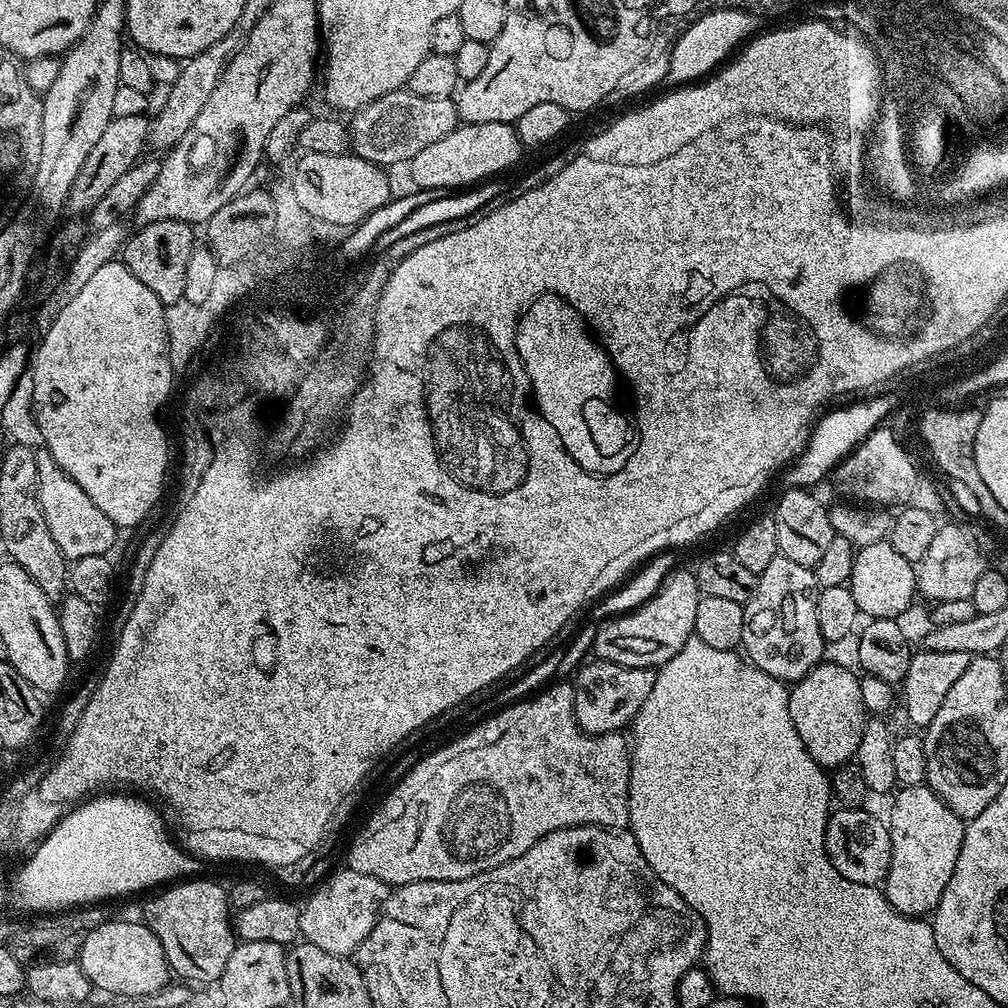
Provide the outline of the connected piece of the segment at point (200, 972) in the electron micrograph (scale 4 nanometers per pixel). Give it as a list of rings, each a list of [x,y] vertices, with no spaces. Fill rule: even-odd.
[[[188,878],[157,891],[153,895],[157,896],[145,906],[143,916],[148,929],[162,942],[169,969],[175,975],[177,972],[181,981],[193,980],[196,986],[219,981],[238,943],[225,885],[202,879]]]

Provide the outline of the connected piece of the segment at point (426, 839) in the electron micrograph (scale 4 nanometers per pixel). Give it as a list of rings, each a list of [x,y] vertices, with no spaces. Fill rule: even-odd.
[[[552,682],[543,690],[511,705],[512,724],[508,724],[508,732],[498,732],[500,744],[492,741],[492,748],[486,747],[481,737],[464,736],[437,752],[421,755],[418,763],[400,780],[391,785],[392,793],[376,808],[376,813],[364,824],[364,829],[352,840],[348,848],[346,867],[363,876],[378,878],[389,886],[399,886],[410,882],[426,882],[427,880],[465,880],[474,878],[491,868],[502,866],[530,850],[534,842],[538,842],[546,834],[563,828],[573,828],[583,824],[593,824],[595,828],[624,830],[628,828],[628,783],[630,782],[630,766],[632,754],[630,740],[620,732],[607,732],[601,736],[591,736],[578,726],[574,714],[574,694],[572,684],[556,684]]]

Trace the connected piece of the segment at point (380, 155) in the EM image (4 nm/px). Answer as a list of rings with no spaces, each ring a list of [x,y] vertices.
[[[401,90],[391,92],[365,108],[360,108],[350,120],[350,148],[355,155],[369,160],[371,164],[407,165],[426,146],[446,138],[458,127],[456,101],[452,98],[422,98],[418,94]]]

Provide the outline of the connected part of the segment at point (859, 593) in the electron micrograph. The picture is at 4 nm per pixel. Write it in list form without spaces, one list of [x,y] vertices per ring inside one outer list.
[[[887,539],[879,540],[857,551],[850,587],[860,613],[873,620],[900,618],[911,606],[912,599],[917,599],[918,596],[913,561],[898,554]]]

